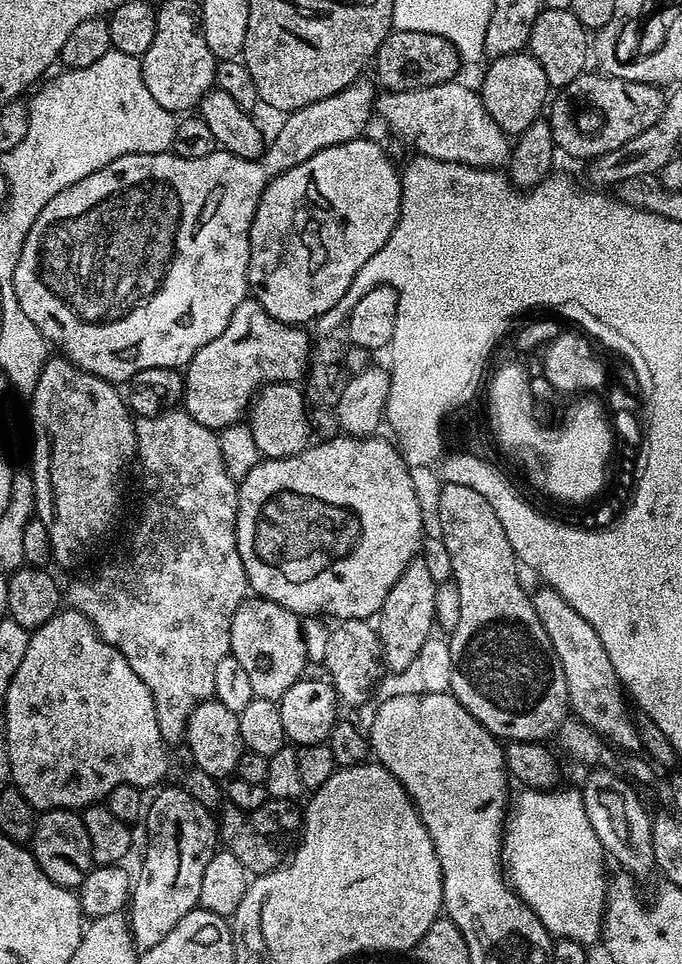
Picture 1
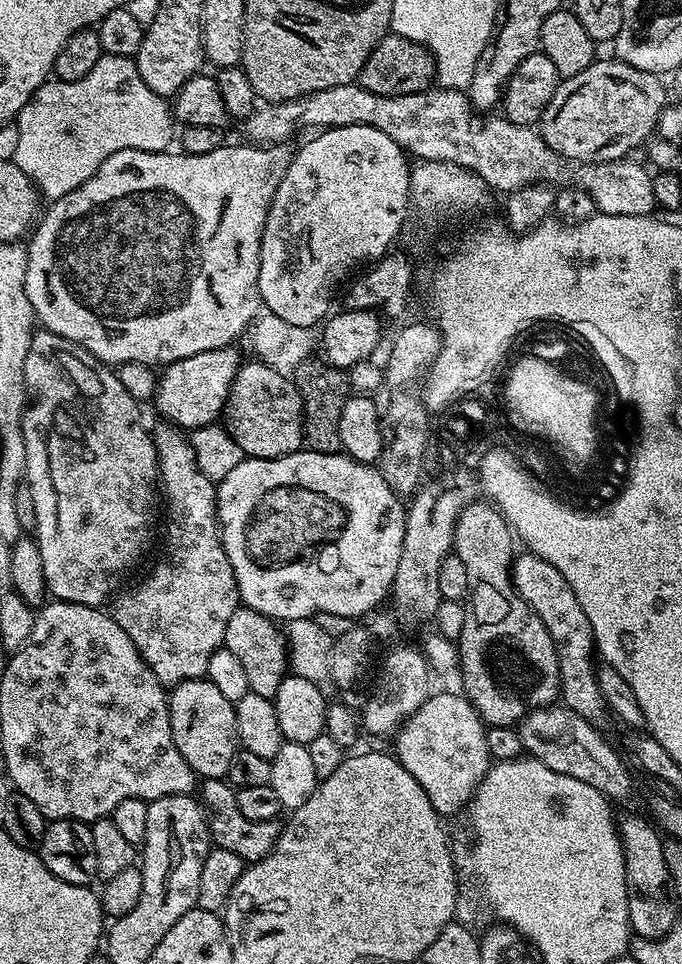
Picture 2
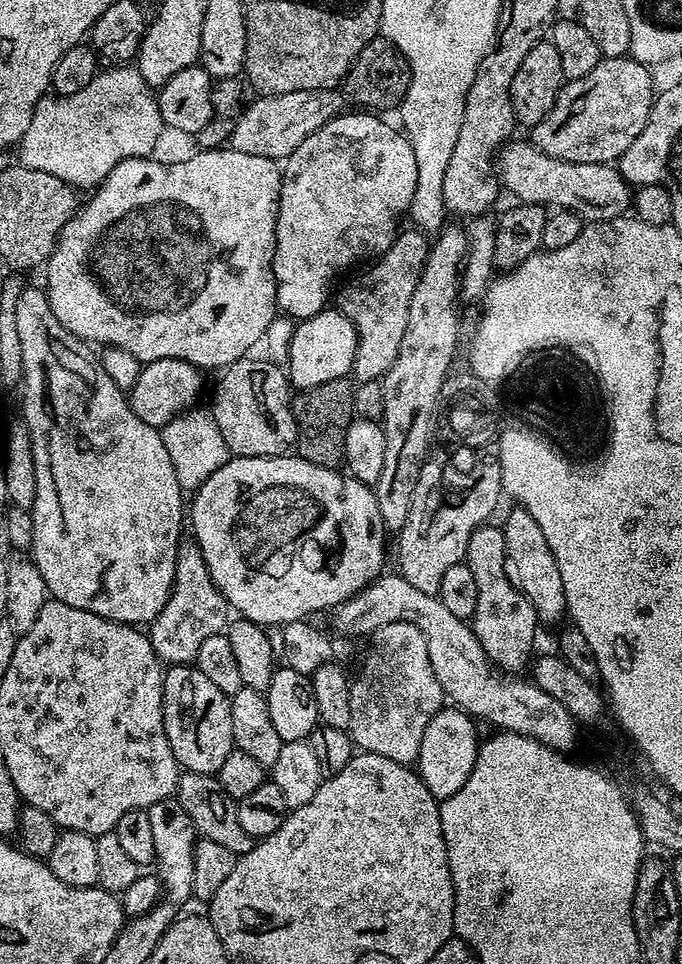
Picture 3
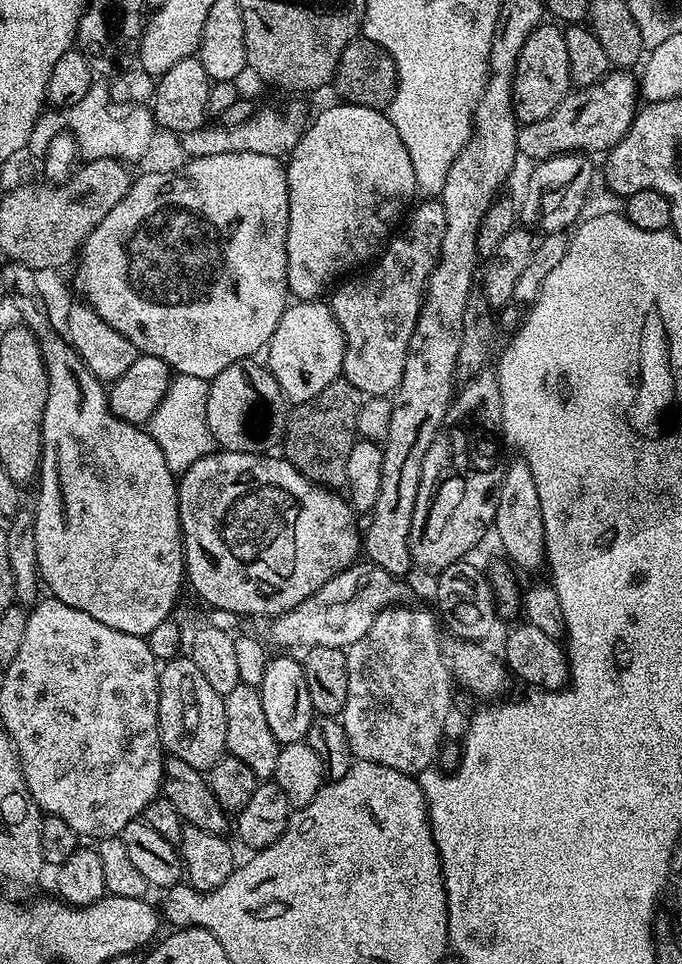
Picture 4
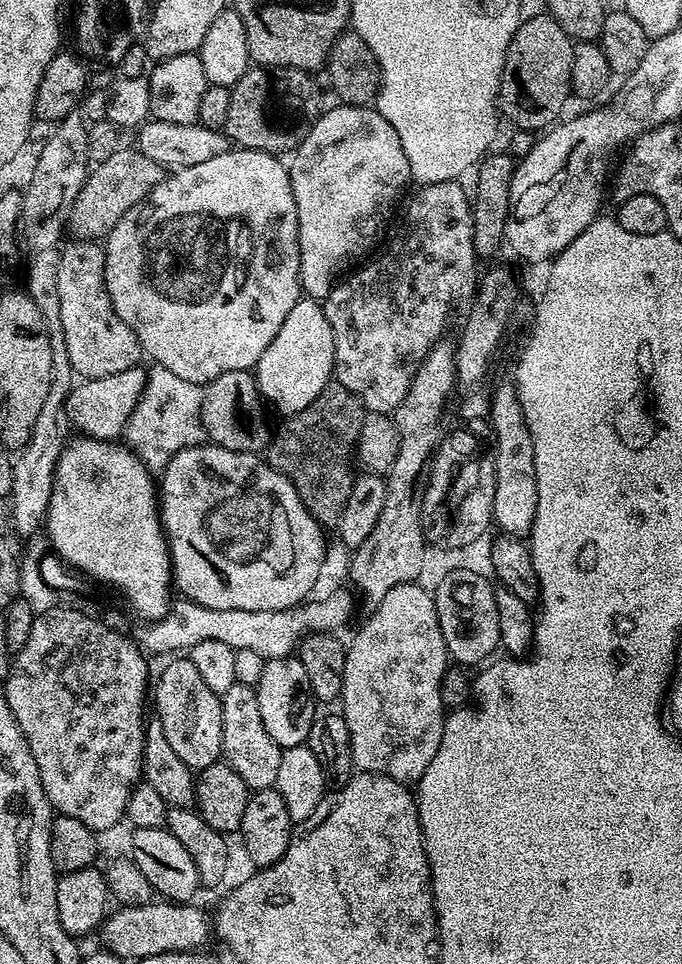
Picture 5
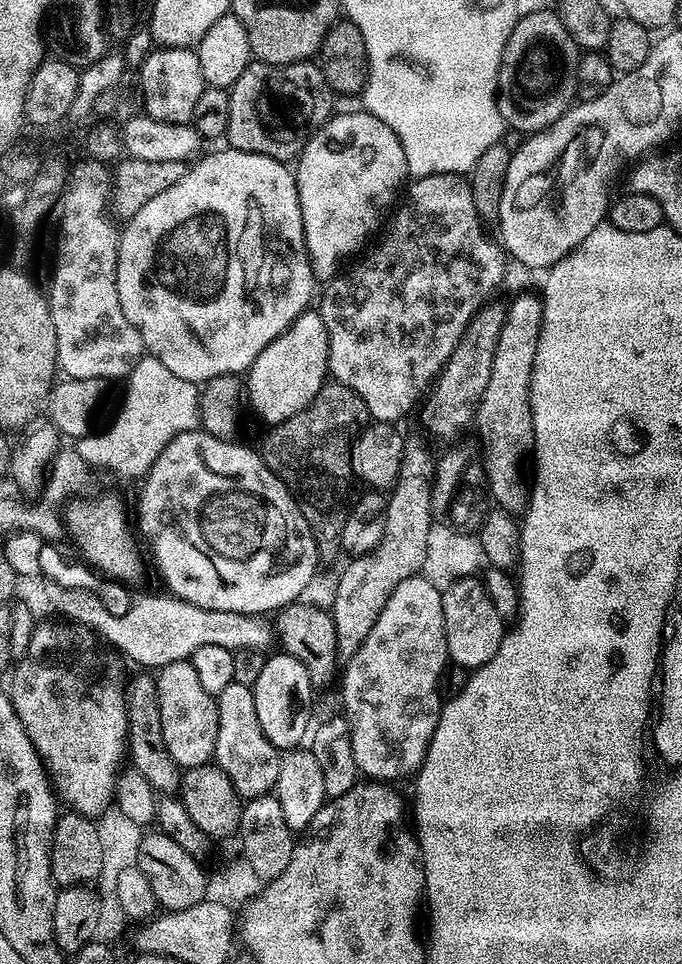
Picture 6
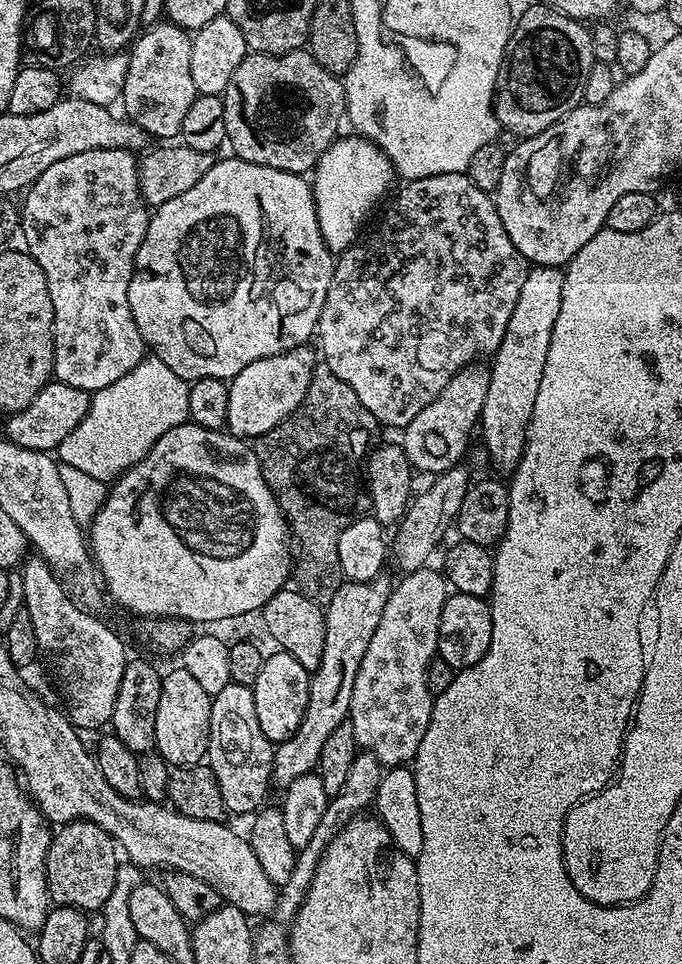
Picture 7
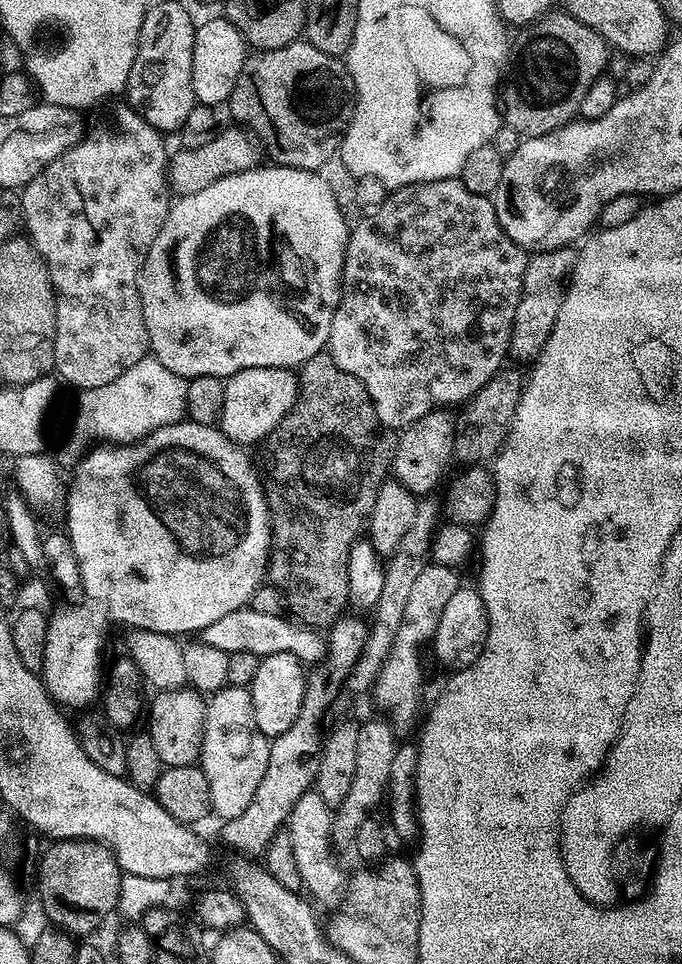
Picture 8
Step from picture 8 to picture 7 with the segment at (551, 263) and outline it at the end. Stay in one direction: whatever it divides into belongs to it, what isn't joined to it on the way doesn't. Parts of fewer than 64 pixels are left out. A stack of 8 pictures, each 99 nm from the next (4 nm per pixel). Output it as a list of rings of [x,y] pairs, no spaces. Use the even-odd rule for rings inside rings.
[[[533,267],[518,294],[518,302],[514,314],[510,314],[508,333],[502,338],[500,351],[490,360],[492,369],[492,388],[486,390],[484,415],[482,417],[482,432],[484,428],[484,448],[492,452],[492,460],[501,464],[507,470],[515,469],[516,461],[524,453],[524,441],[528,434],[528,427],[532,421],[532,403],[538,398],[538,386],[542,378],[542,370],[546,370],[546,354],[550,346],[550,338],[554,334],[554,322],[558,310],[562,306],[562,286],[564,273],[560,268]]]

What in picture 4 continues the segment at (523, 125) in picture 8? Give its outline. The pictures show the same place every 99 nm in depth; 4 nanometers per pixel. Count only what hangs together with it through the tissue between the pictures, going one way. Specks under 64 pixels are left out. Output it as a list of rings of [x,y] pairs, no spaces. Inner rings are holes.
[[[545,22],[533,30],[518,54],[518,66],[512,83],[512,109],[521,125],[541,122],[570,92],[570,57],[566,54],[566,38],[555,23]]]

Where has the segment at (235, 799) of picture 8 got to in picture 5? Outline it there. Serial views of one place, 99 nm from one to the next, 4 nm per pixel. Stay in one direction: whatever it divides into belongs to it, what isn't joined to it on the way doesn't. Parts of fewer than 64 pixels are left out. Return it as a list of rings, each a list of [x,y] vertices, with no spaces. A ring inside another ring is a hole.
[[[250,684],[230,686],[220,696],[222,706],[222,756],[234,770],[238,770],[242,782],[246,782],[249,790],[271,788],[278,778],[278,766],[282,762],[282,750],[270,734],[266,734],[266,726],[262,723],[262,713],[258,711],[258,694]]]

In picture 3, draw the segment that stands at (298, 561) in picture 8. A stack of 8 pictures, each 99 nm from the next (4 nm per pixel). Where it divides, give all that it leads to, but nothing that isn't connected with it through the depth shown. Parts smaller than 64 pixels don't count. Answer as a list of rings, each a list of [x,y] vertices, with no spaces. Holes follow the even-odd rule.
[[[351,379],[322,382],[322,386],[305,388],[292,397],[292,413],[296,419],[295,455],[306,462],[314,462],[323,468],[336,468],[343,461],[346,446],[346,430],[354,419]]]

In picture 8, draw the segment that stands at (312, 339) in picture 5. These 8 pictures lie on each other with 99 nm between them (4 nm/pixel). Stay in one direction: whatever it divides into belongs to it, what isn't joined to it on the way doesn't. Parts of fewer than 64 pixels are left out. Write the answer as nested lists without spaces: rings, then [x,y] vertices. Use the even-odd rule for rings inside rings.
[[[251,368],[235,372],[233,376],[224,380],[224,389],[226,390],[226,402],[222,402],[222,414],[220,415],[219,429],[226,434],[235,444],[249,446],[255,442],[263,441],[264,437],[269,436],[282,422],[282,418],[294,406],[296,394],[298,391],[298,376],[290,368]]]

